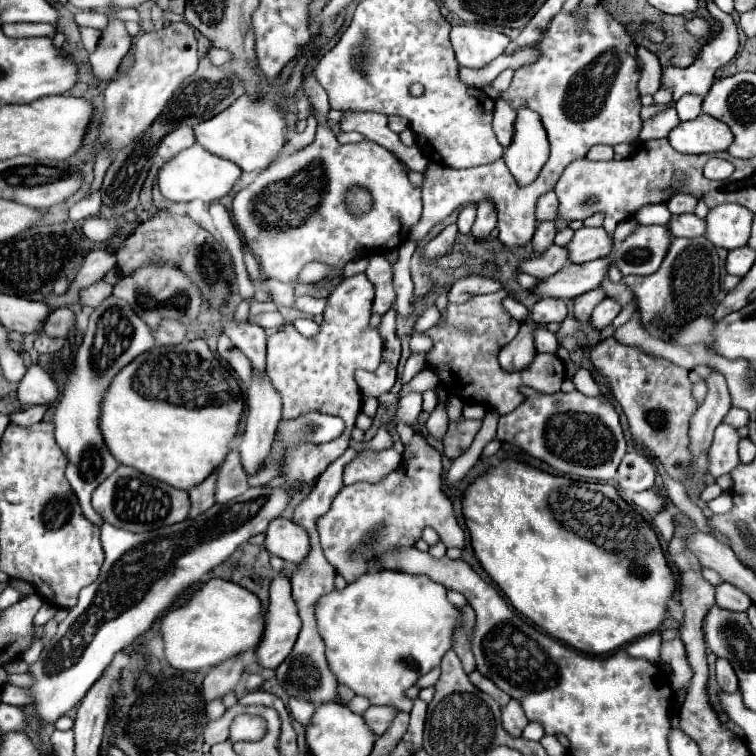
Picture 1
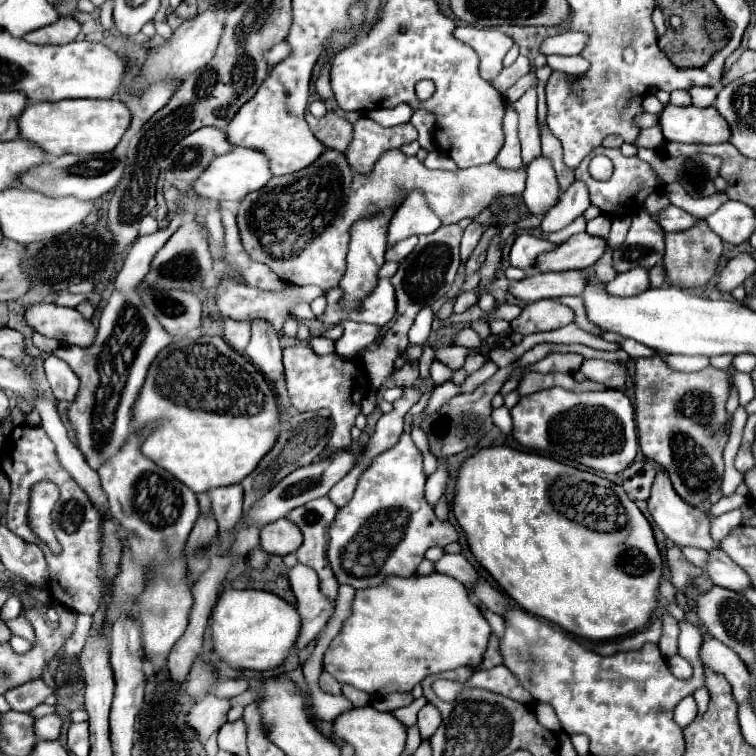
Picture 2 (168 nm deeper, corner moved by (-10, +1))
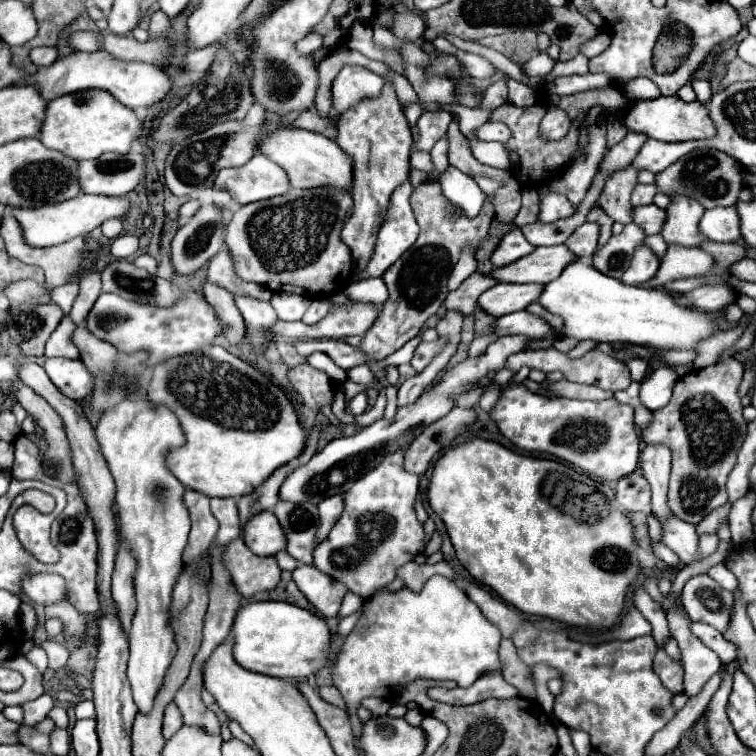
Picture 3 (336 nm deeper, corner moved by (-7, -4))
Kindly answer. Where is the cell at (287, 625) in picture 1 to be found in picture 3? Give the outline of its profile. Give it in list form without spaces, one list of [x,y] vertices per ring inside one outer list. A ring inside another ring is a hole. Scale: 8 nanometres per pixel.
[[[299,565],[293,571],[293,581],[321,617],[337,617],[343,595],[347,593],[345,585],[335,583],[313,565]]]

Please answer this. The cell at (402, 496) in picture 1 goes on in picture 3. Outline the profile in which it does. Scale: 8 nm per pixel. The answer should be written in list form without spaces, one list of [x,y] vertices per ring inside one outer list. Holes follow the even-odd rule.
[[[401,447],[393,455],[385,455],[369,475],[363,475],[343,495],[345,511],[313,555],[313,563],[319,571],[345,587],[353,587],[349,591],[363,599],[369,599],[377,589],[389,585],[399,567],[425,553],[425,531],[413,507],[419,477],[403,471],[405,449],[407,447]]]

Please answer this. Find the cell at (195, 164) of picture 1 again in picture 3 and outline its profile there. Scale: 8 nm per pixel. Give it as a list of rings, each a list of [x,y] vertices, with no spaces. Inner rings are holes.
[[[253,155],[241,167],[227,167],[217,173],[213,189],[227,191],[233,201],[247,205],[261,199],[271,199],[289,191],[285,171],[265,155]]]

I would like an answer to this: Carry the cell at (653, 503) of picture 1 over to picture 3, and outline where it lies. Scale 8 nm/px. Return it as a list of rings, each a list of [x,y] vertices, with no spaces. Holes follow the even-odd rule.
[[[647,445],[641,451],[641,469],[643,477],[649,481],[653,491],[651,501],[651,513],[665,521],[673,517],[667,505],[667,483],[669,483],[669,471],[671,471],[671,451],[663,445]]]

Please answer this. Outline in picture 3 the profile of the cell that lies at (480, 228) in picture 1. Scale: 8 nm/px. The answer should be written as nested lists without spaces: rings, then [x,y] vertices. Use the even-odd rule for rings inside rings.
[[[475,271],[457,287],[457,291],[451,291],[445,299],[447,309],[459,309],[465,315],[471,315],[477,307],[477,299],[483,291],[493,287],[498,282],[490,276],[483,275],[481,271]]]

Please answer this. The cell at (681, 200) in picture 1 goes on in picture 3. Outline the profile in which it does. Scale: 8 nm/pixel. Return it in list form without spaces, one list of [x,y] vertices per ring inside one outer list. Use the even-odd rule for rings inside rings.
[[[695,149],[689,155],[683,155],[673,165],[669,165],[667,171],[655,175],[655,185],[659,193],[697,199],[705,209],[735,205],[737,193],[745,187],[739,171],[733,167],[733,159],[717,149]]]

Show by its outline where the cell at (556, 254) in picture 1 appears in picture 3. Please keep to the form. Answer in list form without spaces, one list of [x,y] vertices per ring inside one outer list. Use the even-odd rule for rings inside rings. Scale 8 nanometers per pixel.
[[[513,229],[513,231],[509,231],[509,233],[501,239],[499,247],[497,247],[495,253],[491,255],[491,263],[493,263],[495,267],[505,267],[505,265],[515,263],[517,259],[529,255],[531,251],[535,251],[535,247],[521,235],[519,229]]]

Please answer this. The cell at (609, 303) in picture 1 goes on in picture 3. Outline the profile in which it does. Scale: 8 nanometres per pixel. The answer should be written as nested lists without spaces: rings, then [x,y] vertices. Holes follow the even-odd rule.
[[[643,245],[643,247],[637,247],[633,261],[631,261],[631,267],[623,273],[621,281],[625,285],[647,283],[649,279],[655,277],[657,269],[659,269],[659,259],[653,255],[653,251],[647,245]]]

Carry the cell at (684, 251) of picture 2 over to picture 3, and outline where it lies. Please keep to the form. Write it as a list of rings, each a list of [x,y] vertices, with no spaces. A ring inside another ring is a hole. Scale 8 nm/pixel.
[[[671,197],[671,205],[667,207],[667,221],[663,225],[663,239],[667,245],[681,245],[681,247],[701,247],[709,239],[701,235],[699,221],[705,209],[687,197]]]

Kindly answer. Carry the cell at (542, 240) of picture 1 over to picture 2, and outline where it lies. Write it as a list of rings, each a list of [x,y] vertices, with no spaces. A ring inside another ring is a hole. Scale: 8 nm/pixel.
[[[574,180],[572,186],[560,196],[560,202],[544,216],[540,228],[544,232],[556,232],[564,228],[568,222],[572,222],[576,216],[580,216],[588,206],[590,206],[590,196],[586,184]]]

